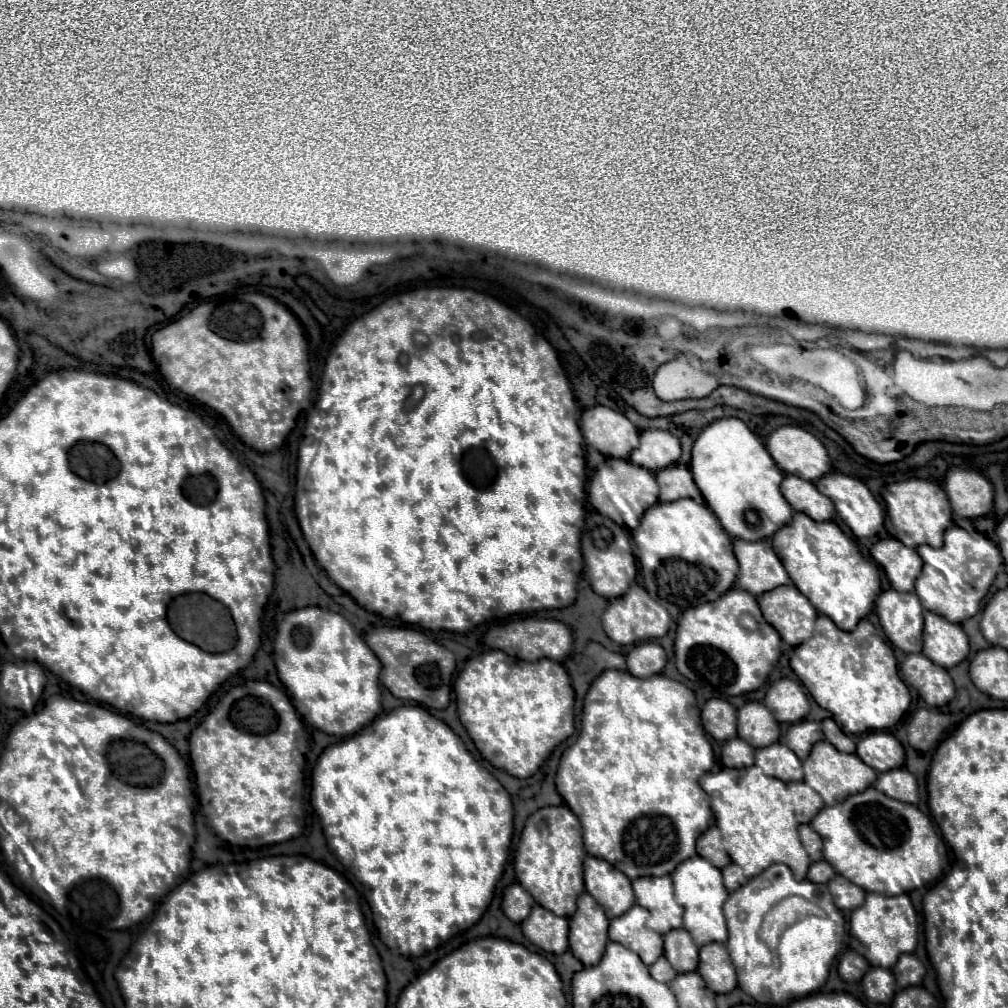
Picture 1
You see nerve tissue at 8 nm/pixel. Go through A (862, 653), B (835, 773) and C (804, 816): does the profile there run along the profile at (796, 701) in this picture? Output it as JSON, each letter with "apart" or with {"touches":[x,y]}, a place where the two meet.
{"A":{"touches":[802,686]},"B":"apart","C":"apart"}

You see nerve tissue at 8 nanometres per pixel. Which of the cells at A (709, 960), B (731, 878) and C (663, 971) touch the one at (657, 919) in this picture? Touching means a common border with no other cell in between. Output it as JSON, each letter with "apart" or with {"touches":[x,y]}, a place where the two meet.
{"A":"apart","B":"apart","C":"apart"}

